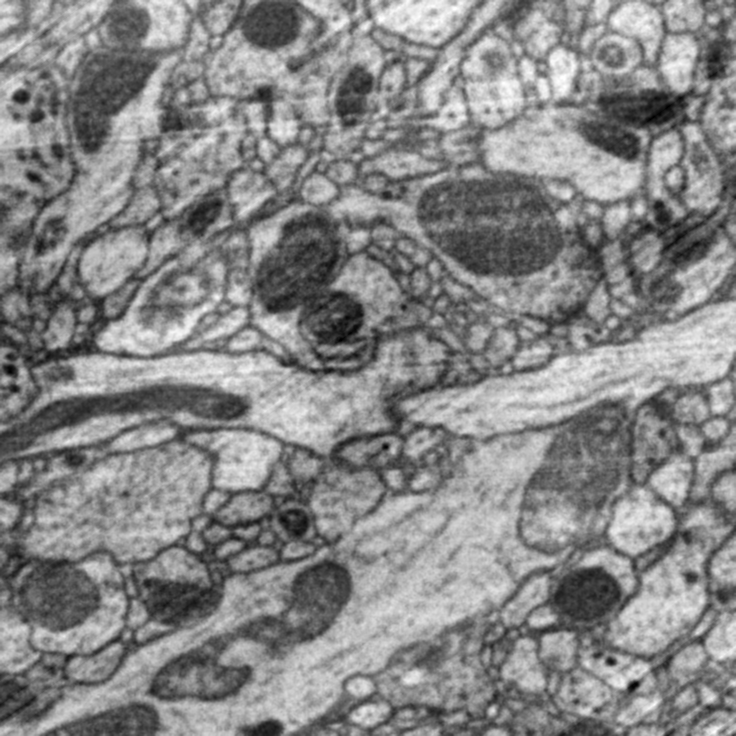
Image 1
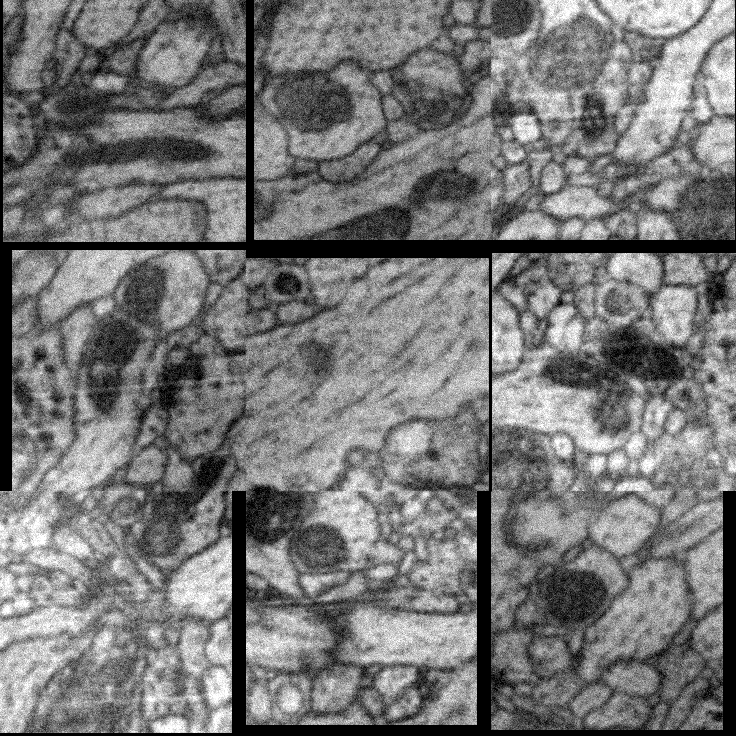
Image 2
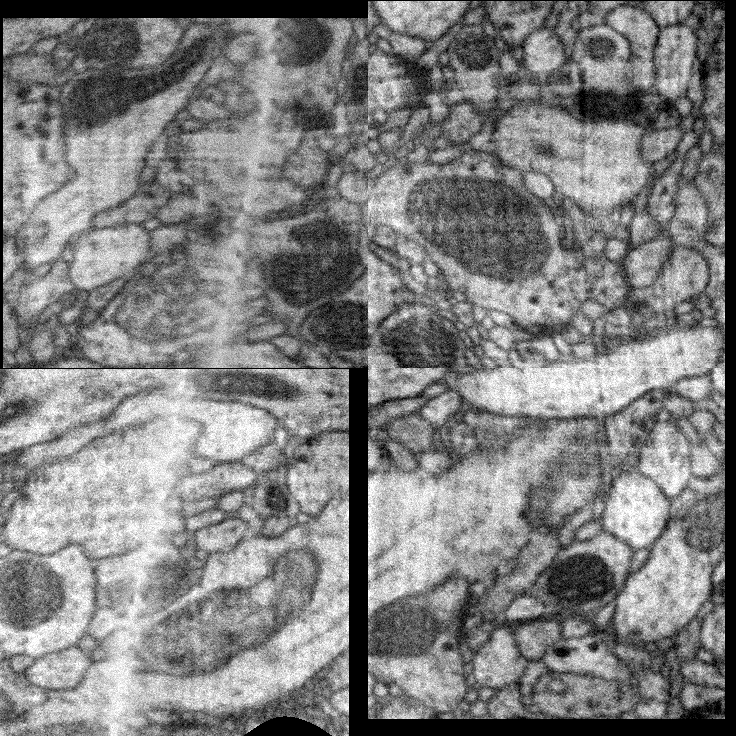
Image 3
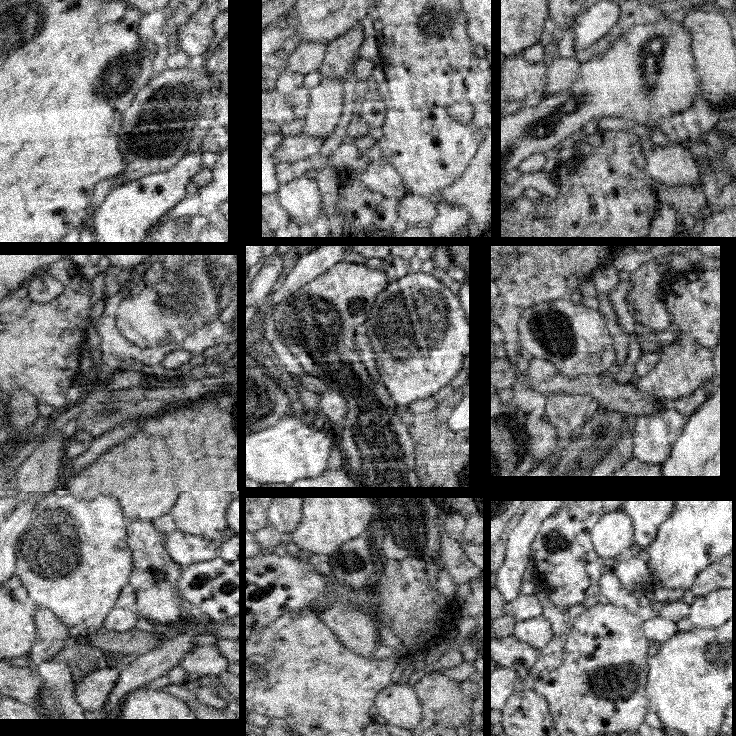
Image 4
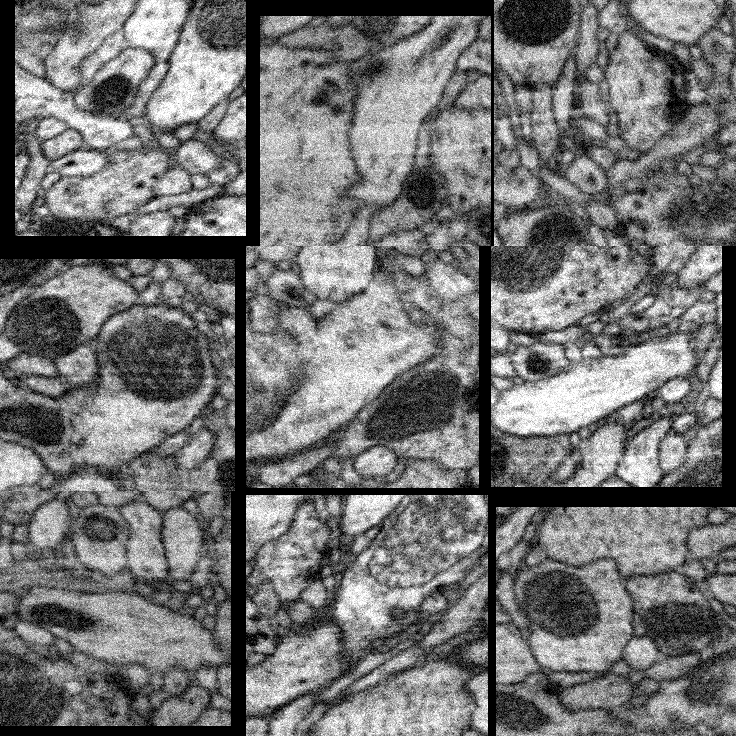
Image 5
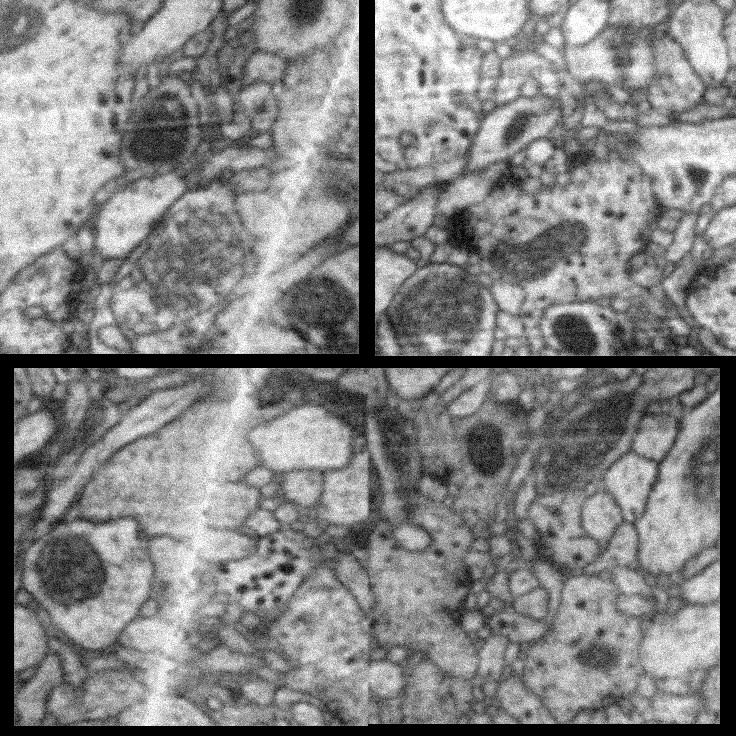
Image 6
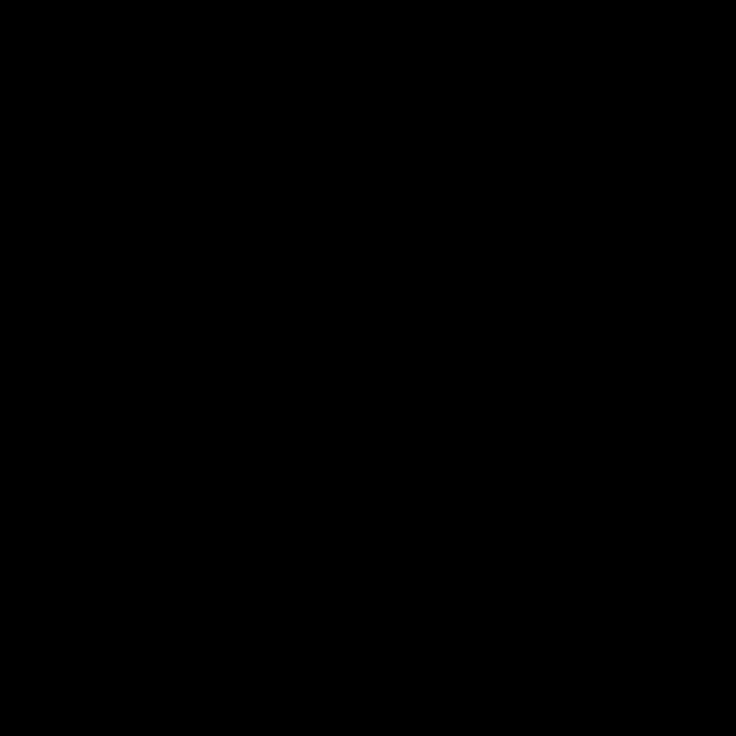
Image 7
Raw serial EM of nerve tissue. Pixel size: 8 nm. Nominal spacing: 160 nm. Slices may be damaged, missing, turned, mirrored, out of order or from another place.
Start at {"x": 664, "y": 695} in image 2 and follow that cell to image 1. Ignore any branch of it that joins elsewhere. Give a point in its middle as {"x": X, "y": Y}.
{"x": 684, "y": 664}

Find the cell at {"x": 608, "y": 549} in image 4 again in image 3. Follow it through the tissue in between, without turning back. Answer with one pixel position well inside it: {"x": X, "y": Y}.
{"x": 586, "y": 574}

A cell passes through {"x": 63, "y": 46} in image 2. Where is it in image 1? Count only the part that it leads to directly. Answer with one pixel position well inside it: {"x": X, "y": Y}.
{"x": 59, "y": 335}

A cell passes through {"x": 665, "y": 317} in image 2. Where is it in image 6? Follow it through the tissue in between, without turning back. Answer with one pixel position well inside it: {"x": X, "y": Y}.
{"x": 698, "y": 24}

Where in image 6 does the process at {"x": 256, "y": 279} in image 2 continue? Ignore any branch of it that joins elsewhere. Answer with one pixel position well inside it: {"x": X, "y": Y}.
{"x": 226, "y": 506}

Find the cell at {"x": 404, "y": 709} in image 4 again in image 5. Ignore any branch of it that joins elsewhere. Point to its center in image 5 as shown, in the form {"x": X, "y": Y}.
{"x": 378, "y": 461}

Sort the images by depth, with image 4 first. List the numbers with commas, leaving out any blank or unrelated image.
4, 6, 5, 3, 1, 2

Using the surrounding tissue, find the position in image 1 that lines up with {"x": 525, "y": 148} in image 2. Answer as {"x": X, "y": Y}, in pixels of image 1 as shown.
{"x": 282, "y": 153}

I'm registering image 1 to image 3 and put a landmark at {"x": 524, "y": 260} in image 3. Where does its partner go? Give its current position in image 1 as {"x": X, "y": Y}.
{"x": 538, "y": 254}

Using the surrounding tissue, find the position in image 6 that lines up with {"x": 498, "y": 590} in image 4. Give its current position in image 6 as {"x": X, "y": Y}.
{"x": 489, "y": 560}

